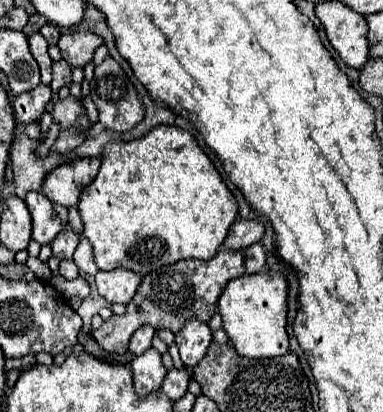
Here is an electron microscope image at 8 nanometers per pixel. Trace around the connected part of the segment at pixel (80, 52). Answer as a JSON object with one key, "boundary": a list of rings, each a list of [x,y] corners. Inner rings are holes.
{"boundary":[[[90,31],[64,33],[58,41],[62,57],[66,63],[70,63],[70,67],[84,67],[86,63],[90,63],[94,49],[100,45],[102,45],[102,37]]]}

